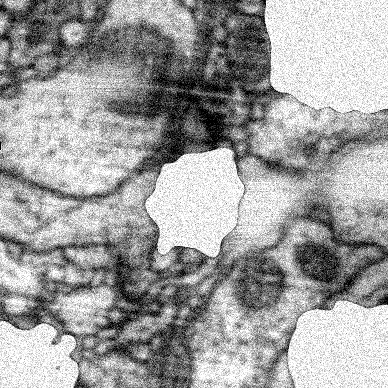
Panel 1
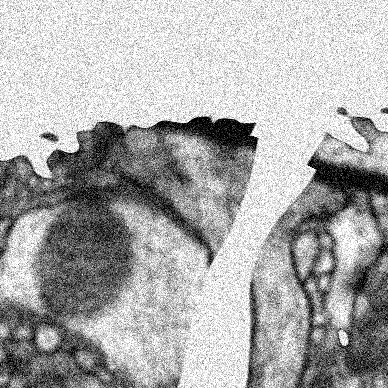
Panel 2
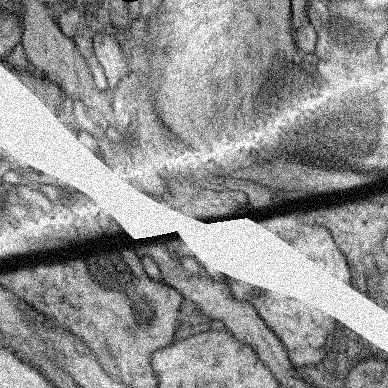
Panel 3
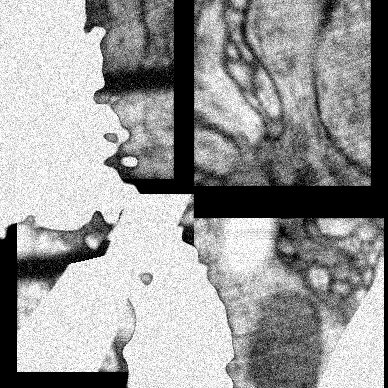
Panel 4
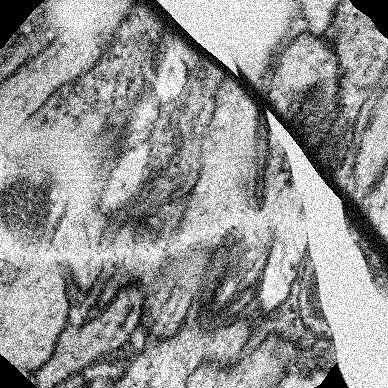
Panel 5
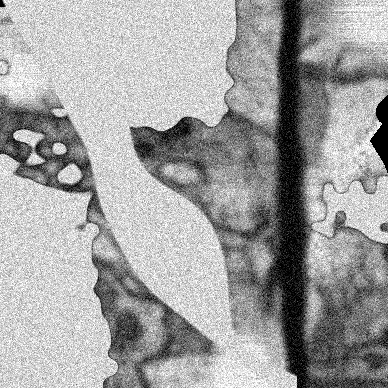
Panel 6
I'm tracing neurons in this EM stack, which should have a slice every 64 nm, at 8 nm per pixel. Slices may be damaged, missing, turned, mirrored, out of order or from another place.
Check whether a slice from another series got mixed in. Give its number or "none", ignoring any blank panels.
5

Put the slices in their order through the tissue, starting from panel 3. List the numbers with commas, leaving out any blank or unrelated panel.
3, 6, 1, 2, 4

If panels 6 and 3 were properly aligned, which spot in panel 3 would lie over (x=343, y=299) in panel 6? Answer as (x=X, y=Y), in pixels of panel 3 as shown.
(x=364, y=275)

